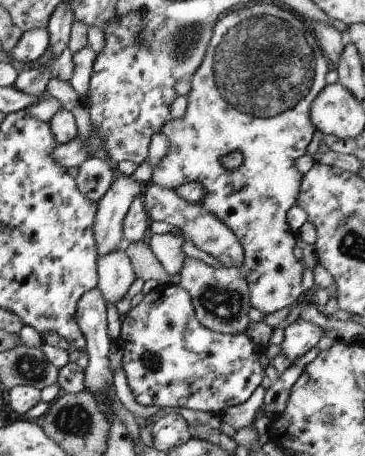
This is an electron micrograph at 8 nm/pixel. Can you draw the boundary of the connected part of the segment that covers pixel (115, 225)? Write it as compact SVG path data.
M117 173L112 187L99 201L95 220L95 238L99 256L125 245L123 221L130 211L132 200L141 194L140 182L132 176Z

